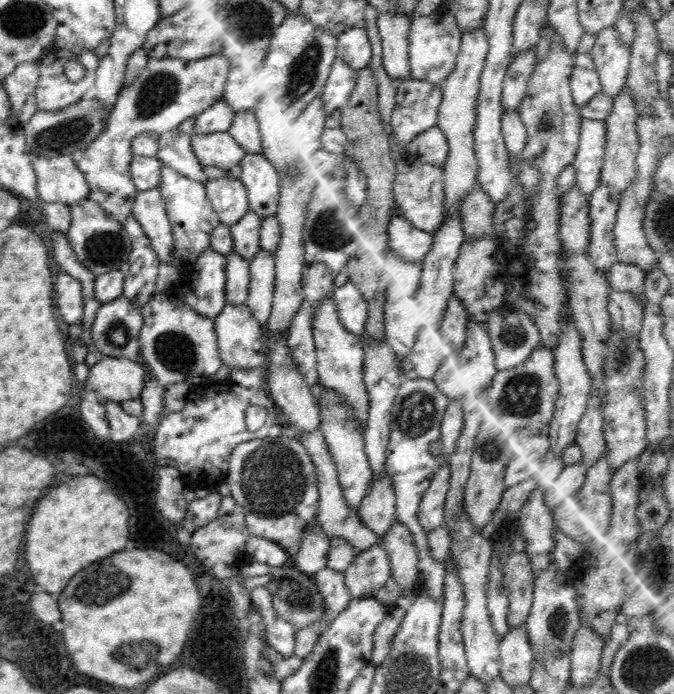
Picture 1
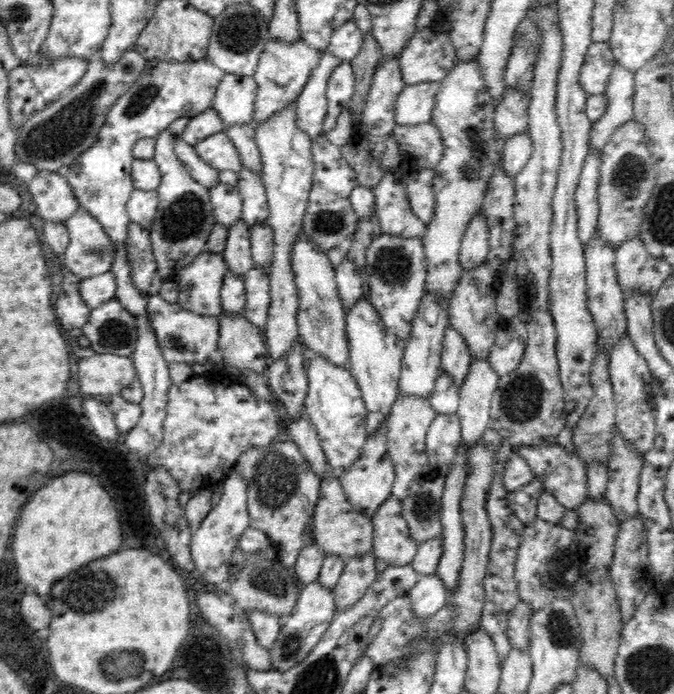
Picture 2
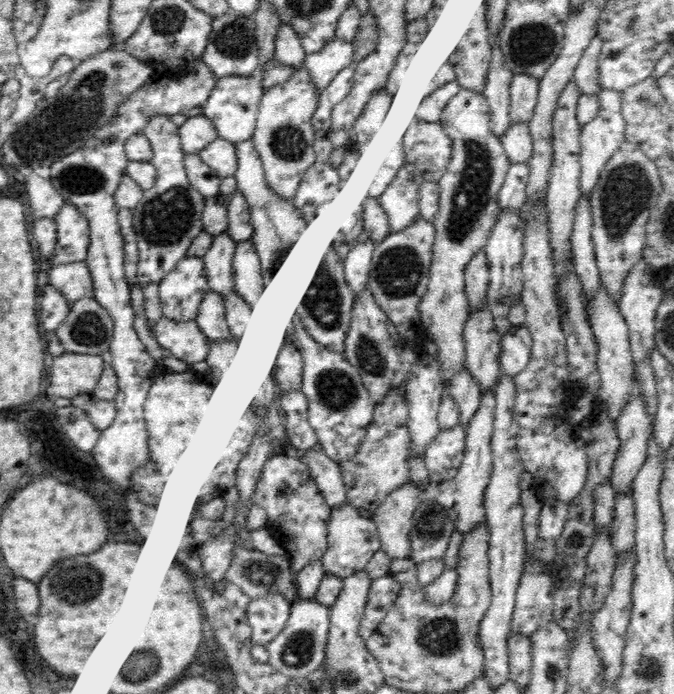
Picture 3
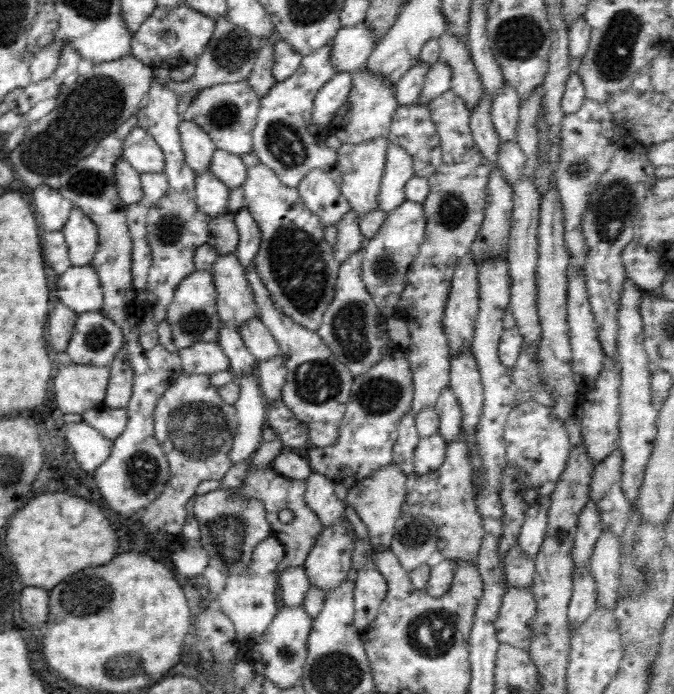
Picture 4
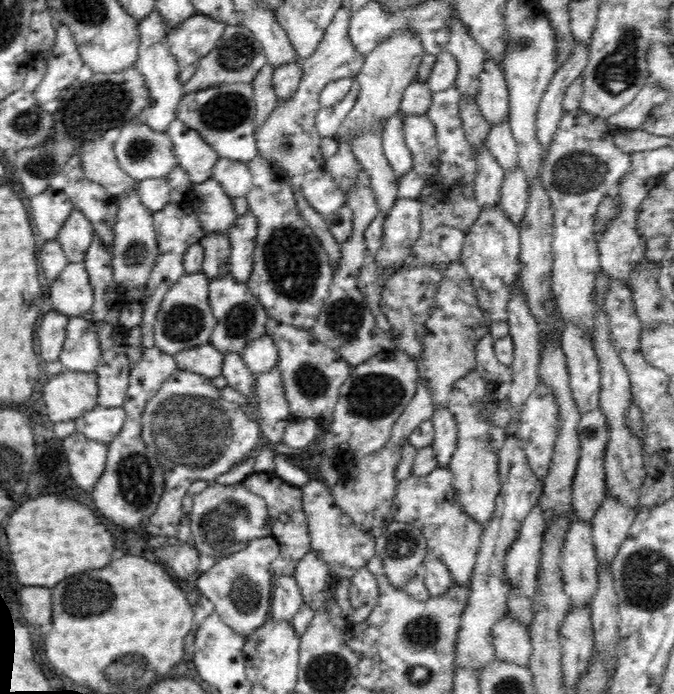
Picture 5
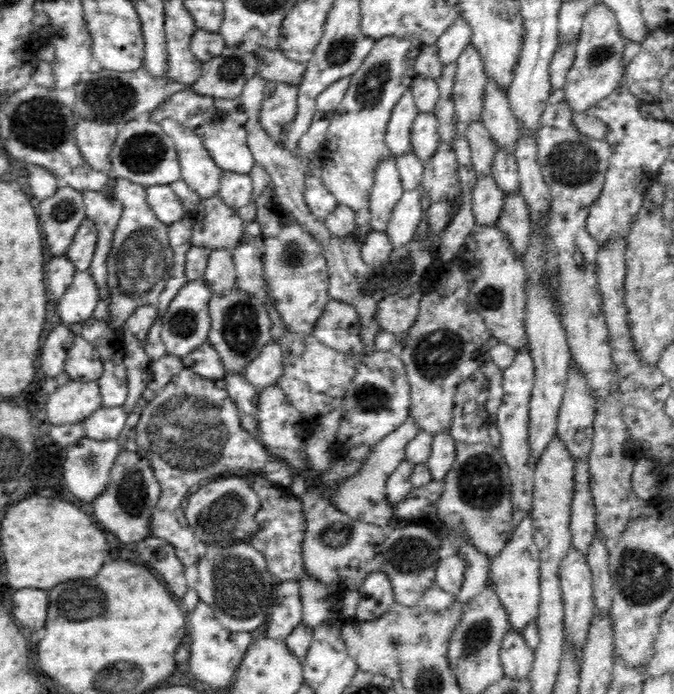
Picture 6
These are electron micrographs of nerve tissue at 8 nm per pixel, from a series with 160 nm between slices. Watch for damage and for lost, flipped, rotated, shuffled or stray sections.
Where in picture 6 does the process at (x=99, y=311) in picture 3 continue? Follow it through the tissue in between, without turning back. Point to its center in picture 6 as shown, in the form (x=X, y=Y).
(x=84, y=364)

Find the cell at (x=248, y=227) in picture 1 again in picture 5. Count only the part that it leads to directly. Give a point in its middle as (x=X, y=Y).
(x=239, y=318)

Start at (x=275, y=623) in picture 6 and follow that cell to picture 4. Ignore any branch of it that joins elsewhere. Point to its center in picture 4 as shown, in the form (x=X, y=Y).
(x=295, y=585)

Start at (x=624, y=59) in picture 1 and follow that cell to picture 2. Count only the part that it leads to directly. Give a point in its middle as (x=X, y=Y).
(x=620, y=93)

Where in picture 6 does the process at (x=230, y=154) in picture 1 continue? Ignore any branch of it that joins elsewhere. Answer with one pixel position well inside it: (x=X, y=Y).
(x=235, y=189)

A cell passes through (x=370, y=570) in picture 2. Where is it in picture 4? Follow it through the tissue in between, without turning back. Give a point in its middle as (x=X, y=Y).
(x=337, y=672)

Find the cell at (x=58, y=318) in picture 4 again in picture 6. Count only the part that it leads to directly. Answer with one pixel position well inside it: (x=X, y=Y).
(x=55, y=349)

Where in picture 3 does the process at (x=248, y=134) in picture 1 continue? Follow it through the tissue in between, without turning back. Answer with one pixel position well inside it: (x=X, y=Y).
(x=323, y=298)

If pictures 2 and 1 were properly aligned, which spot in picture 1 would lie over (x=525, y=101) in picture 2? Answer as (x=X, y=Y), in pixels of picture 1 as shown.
(x=517, y=99)

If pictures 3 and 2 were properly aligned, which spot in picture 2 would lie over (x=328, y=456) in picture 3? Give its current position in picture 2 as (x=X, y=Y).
(x=318, y=449)

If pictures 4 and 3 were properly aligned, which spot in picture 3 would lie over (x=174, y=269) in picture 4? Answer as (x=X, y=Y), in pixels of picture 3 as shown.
(x=161, y=262)

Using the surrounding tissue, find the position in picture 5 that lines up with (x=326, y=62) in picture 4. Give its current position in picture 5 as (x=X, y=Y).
(x=330, y=61)

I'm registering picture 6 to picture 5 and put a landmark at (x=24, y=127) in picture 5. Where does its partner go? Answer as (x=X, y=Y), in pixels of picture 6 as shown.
(x=32, y=122)

